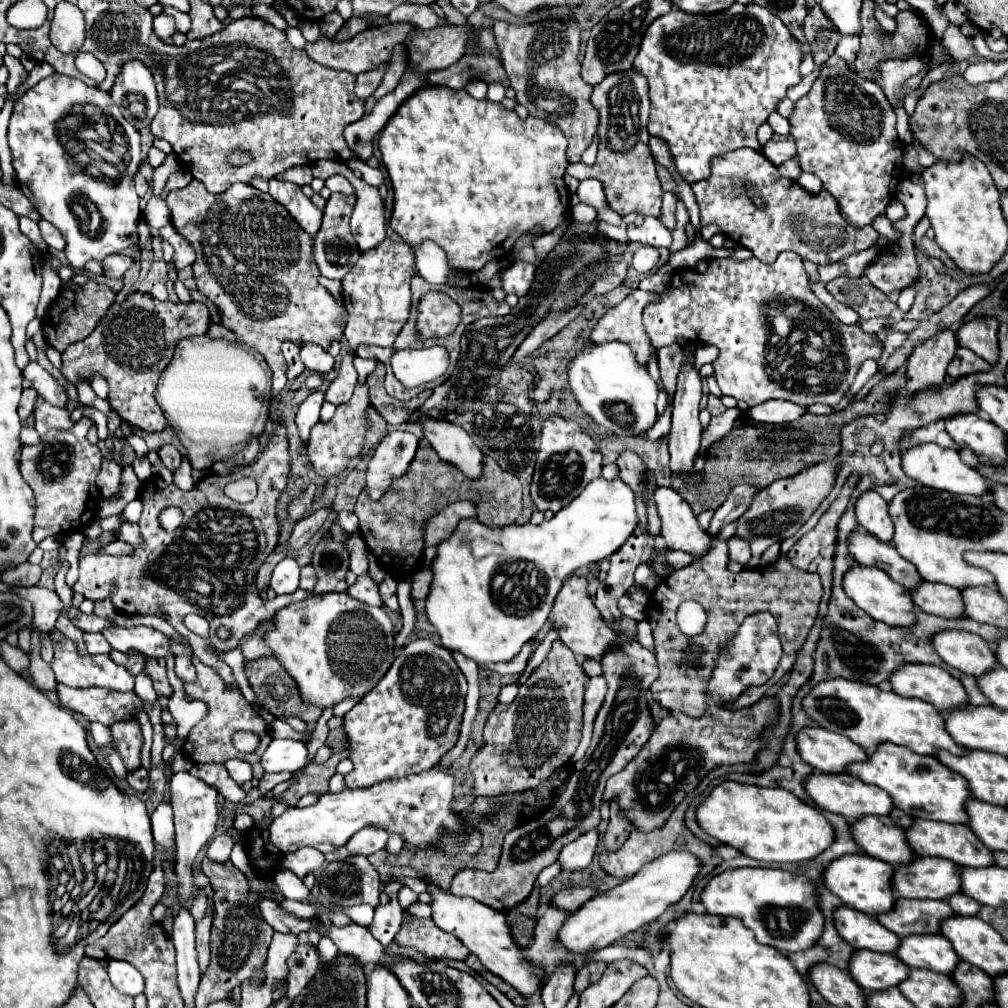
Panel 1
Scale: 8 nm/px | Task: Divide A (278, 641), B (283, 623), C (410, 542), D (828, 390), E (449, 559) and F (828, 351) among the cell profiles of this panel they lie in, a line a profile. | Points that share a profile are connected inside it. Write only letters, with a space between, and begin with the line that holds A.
A B
C
D F
E

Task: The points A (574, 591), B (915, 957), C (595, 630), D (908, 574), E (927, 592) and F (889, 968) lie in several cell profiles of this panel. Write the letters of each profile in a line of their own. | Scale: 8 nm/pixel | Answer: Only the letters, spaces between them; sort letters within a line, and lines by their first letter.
A C
B
D
E
F

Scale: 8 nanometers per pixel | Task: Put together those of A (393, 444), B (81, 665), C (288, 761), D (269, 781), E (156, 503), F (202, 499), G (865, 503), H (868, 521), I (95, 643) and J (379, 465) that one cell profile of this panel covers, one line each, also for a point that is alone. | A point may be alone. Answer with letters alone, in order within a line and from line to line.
A J
B
C
D
E F
G H
I

